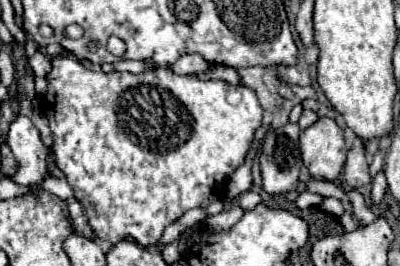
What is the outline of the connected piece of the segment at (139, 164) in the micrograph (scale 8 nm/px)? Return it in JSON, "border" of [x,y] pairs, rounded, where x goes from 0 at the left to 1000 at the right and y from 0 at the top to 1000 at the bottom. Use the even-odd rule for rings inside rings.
{"border":[[[140,211],[125,233],[130,233],[130,263],[115,278],[120,338],[110,353],[105,421],[125,459],[125,489],[130,489],[130,519],[135,519],[130,564],[140,586],[140,617],[165,654],[165,677],[180,699],[190,752],[205,767],[205,782],[220,812],[220,850],[235,872],[240,902],[265,902],[265,910],[285,917],[285,910],[330,895],[350,925],[365,925],[365,932],[390,925],[410,857],[425,850],[430,835],[440,835],[465,789],[515,782],[535,752],[560,744],[570,662],[610,609],[615,571],[630,541],[635,496],[655,466],[660,406],[655,406],[640,346],[605,316],[585,323],[560,301],[500,301],[490,286],[445,286],[430,263],[385,263],[385,271],[355,271],[355,278],[330,278],[330,271],[260,278],[255,263],[215,263],[190,218],[175,218],[175,211]]]}

